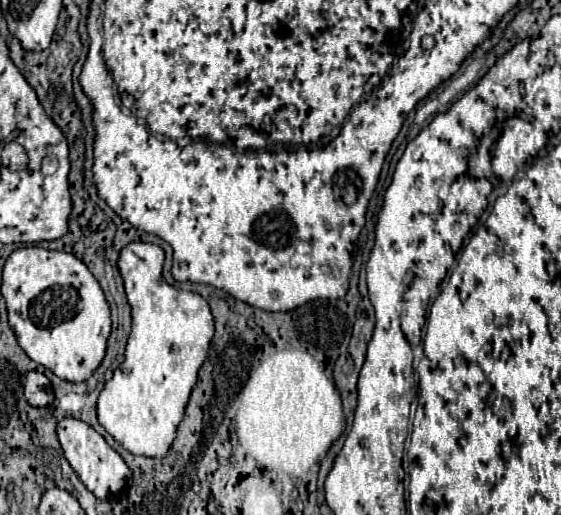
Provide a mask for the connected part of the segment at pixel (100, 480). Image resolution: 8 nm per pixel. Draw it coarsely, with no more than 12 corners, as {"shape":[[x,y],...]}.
{"shape":[[58,423],[64,455],[80,481],[108,499],[130,469],[88,423]]}

